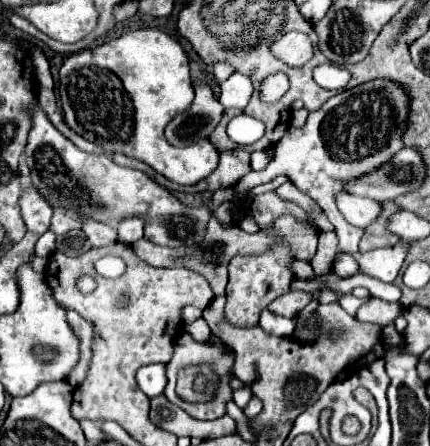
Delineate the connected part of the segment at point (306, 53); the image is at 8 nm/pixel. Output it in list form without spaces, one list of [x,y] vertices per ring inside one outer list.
[[[288,32],[280,40],[270,44],[270,52],[290,68],[300,68],[308,60],[312,60],[313,46],[307,35]]]

